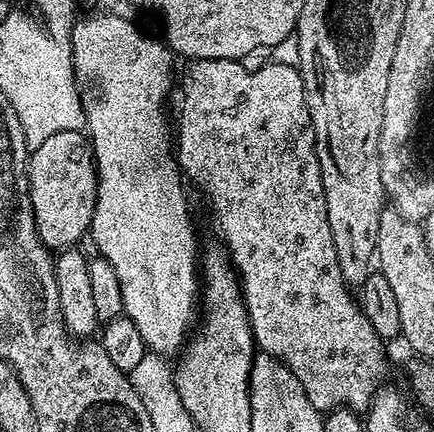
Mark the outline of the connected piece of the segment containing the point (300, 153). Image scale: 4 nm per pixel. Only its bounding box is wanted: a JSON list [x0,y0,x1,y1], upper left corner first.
[176,59,387,413]

